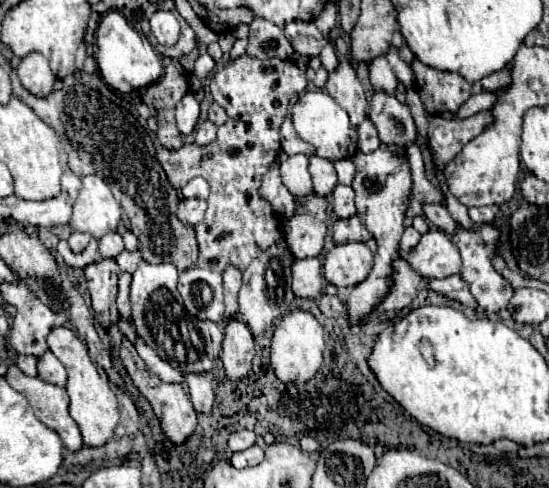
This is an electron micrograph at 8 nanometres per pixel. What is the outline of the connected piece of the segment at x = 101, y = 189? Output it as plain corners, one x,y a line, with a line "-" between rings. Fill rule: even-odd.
85,176
83,188
77,196
73,208
71,228
77,232
87,232
93,238
103,238
107,232
119,230
123,224
121,204
113,198
111,188
101,176

